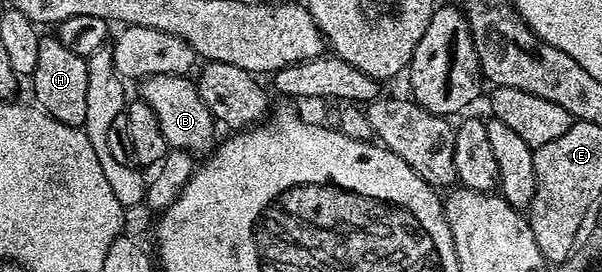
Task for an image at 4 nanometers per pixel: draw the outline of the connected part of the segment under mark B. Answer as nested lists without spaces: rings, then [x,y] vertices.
[[[181,73],[153,75],[142,78],[141,85],[141,100],[153,107],[153,113],[157,115],[157,123],[161,127],[161,135],[165,135],[171,149],[186,149],[191,154],[200,155],[212,148],[216,140],[217,122],[209,107],[205,107],[205,99],[201,99],[198,84],[190,76]]]

